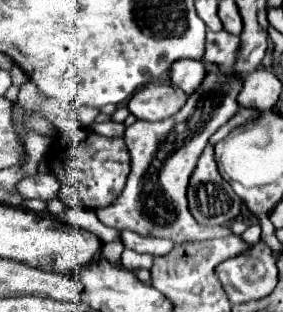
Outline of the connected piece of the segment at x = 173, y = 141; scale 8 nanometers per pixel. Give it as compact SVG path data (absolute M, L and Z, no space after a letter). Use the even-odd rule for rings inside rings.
M208 65L208 75L204 83L192 93L186 105L164 121L136 121L126 127L124 139L130 151L130 175L126 187L114 201L114 205L96 211L98 219L114 229L130 229L142 237L164 237L176 243L218 239L232 231L228 227L204 227L194 221L188 211L186 187L190 173L196 167L200 153L204 151L210 135L222 127L238 111L238 91L242 81L232 73L222 73L218 67Z

